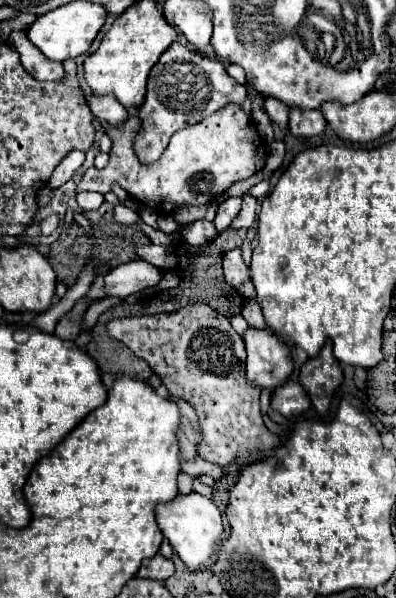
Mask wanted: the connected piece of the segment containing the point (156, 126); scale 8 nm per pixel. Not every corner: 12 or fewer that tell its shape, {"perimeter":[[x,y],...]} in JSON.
{"perimeter":[[178,41],[148,77],[134,153],[156,161],[170,137],[242,105],[220,59]]}

